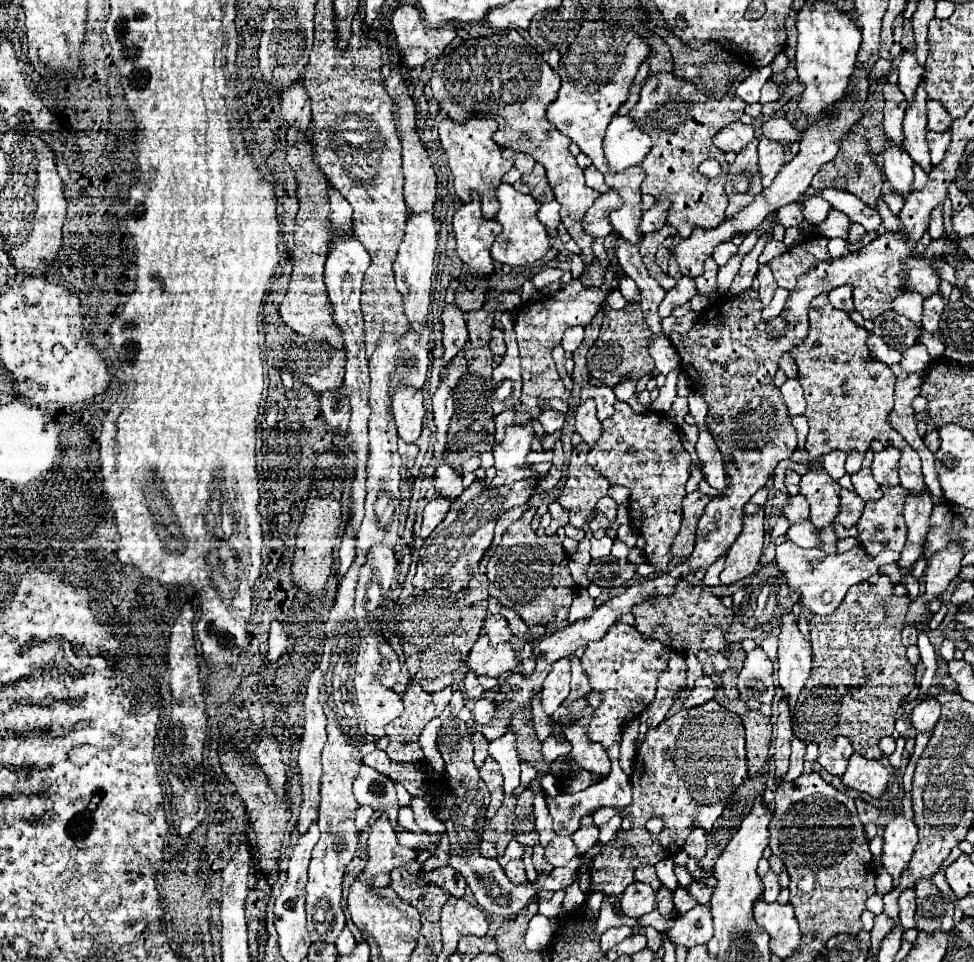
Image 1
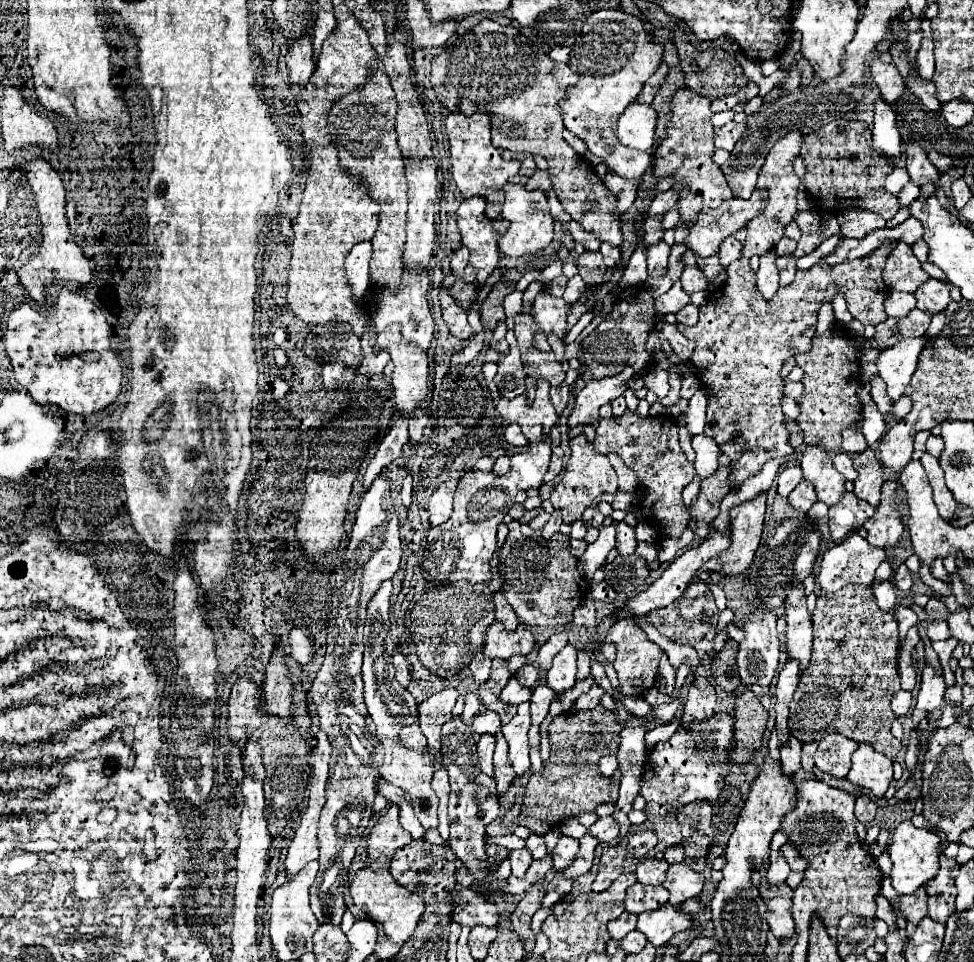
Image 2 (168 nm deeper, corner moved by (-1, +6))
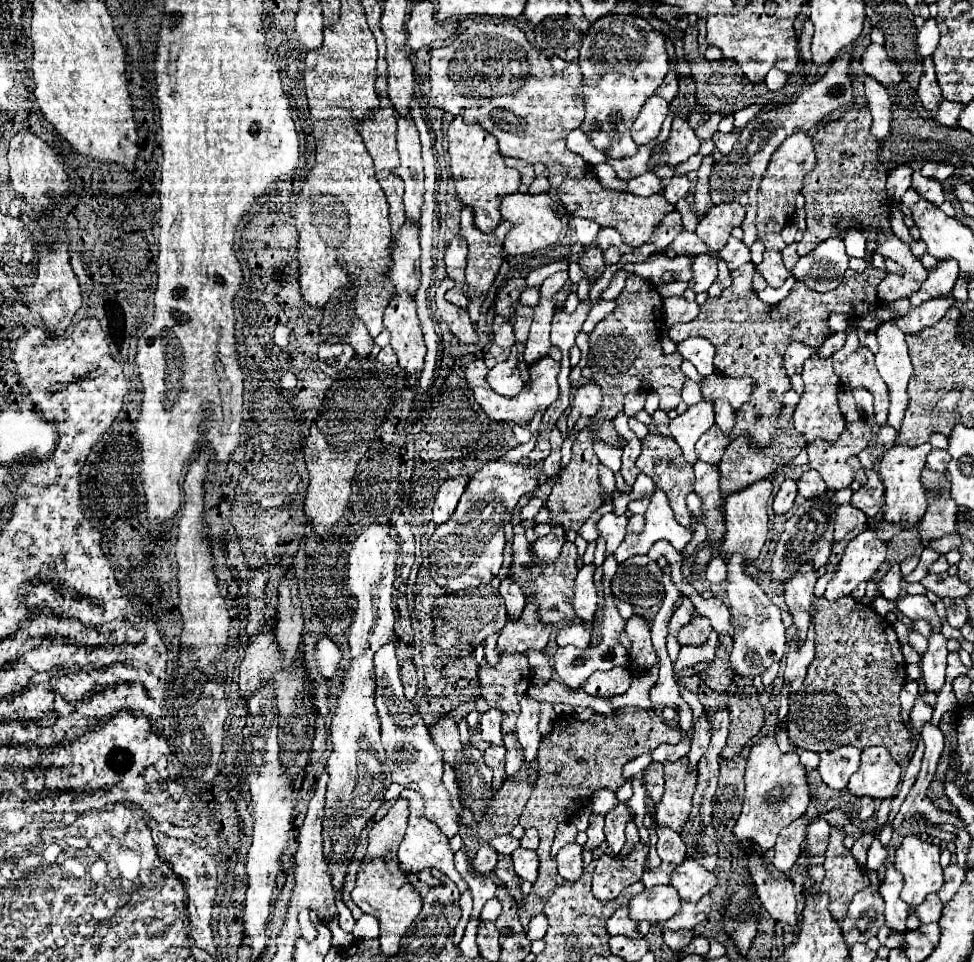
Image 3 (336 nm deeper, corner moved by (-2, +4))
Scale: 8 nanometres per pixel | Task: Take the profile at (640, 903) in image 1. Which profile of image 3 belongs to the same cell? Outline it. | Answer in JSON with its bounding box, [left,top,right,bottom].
[629,885,681,921]

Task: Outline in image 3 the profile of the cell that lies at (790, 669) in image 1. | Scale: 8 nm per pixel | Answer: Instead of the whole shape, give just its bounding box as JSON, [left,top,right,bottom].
[783,563,817,645]

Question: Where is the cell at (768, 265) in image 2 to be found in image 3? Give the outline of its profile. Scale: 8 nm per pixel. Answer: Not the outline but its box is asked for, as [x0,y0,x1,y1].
[757,249,791,287]

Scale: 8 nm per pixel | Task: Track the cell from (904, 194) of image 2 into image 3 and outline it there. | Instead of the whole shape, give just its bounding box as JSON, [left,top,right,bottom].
[891,205,915,245]

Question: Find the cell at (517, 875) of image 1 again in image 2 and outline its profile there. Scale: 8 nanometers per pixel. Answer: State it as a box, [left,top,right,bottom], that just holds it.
[508,847,532,877]

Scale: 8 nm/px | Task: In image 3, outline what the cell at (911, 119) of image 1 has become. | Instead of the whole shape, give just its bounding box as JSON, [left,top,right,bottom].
[913,171,945,205]

